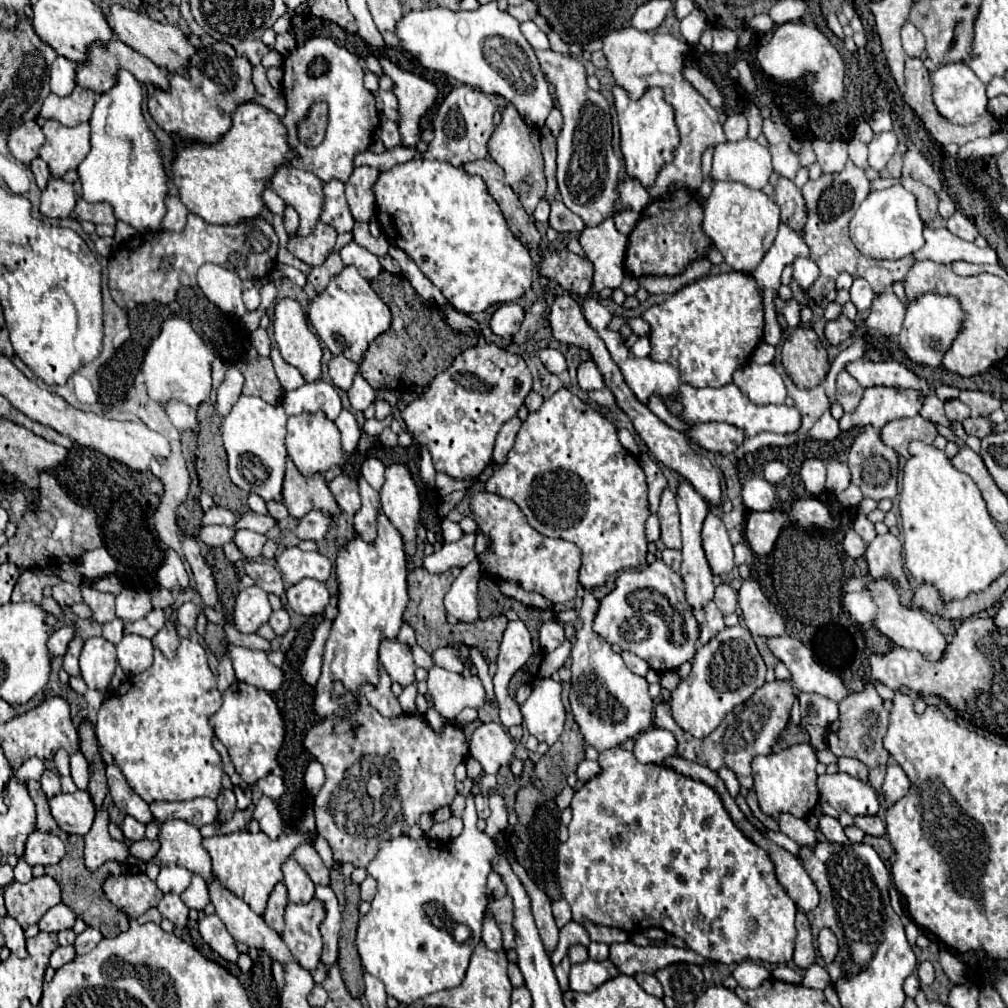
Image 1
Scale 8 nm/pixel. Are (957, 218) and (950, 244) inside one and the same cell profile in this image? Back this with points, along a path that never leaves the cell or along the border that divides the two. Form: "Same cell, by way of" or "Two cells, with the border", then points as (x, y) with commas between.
Two cells, with the border (946, 227), (948, 228), (948, 231), (950, 231), (950, 233), (957, 235), (958, 237), (960, 237), (960, 239), (963, 239), (964, 241), (974, 242)

